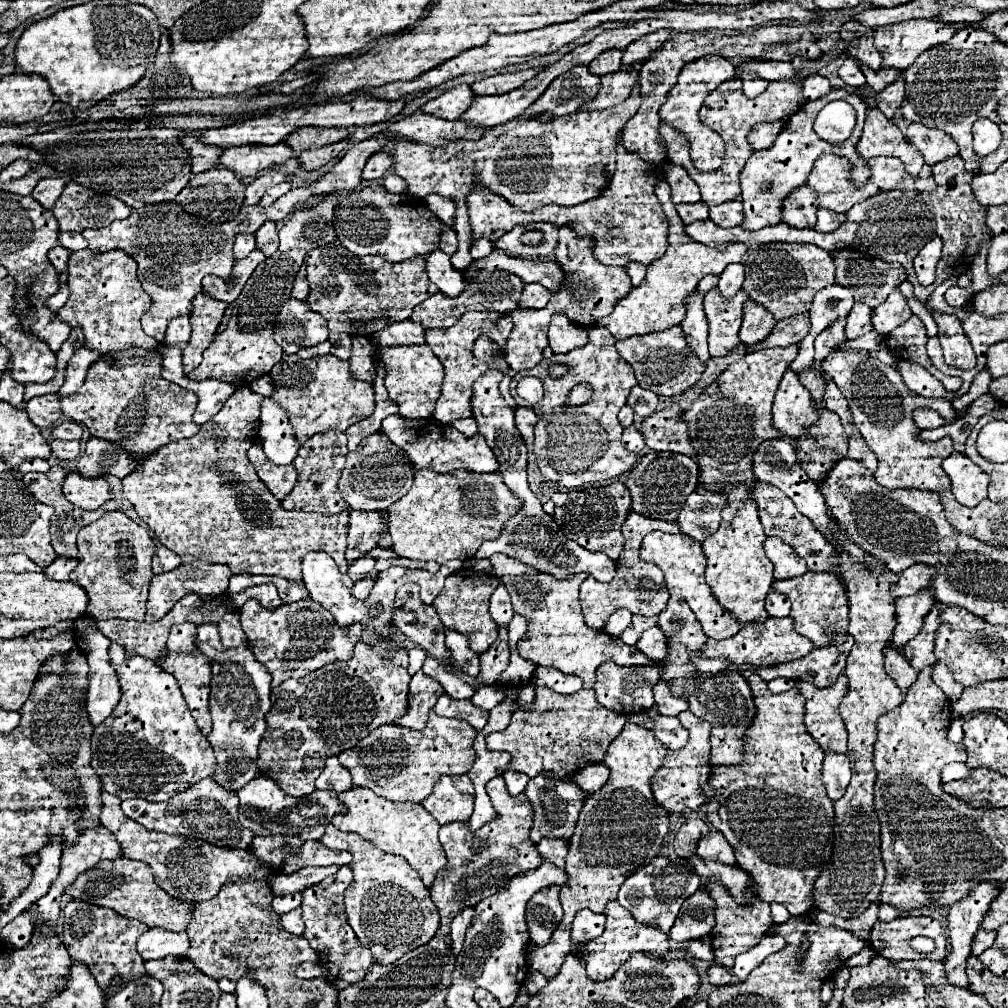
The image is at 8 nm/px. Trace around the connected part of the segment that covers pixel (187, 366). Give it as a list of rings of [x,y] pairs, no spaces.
[[[200,292],[194,298],[194,310],[190,314],[192,334],[190,334],[188,346],[182,352],[184,374],[190,374],[196,366],[200,366],[202,352],[212,344],[214,332],[216,332],[218,324],[222,322],[224,310],[226,310],[224,302],[216,302],[210,296],[206,296],[204,292]]]

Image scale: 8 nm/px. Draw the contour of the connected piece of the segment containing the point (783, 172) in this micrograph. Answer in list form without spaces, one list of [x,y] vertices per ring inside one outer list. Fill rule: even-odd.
[[[832,90],[828,92],[828,96],[822,96],[820,100],[816,102],[806,102],[792,118],[788,118],[788,122],[784,124],[782,132],[778,134],[774,146],[770,150],[764,150],[764,152],[754,152],[744,170],[742,170],[742,204],[744,204],[744,222],[740,224],[744,230],[760,230],[764,226],[774,226],[774,224],[780,224],[782,222],[782,212],[780,212],[780,202],[788,196],[788,192],[792,188],[798,188],[802,184],[806,184],[808,180],[808,174],[812,170],[812,164],[814,160],[824,154],[824,152],[832,152],[832,154],[838,154],[838,156],[844,156],[848,158],[854,166],[852,166],[852,180],[856,186],[862,186],[866,184],[868,180],[868,168],[864,166],[864,158],[858,156],[856,152],[856,142],[860,140],[860,134],[862,134],[862,126],[864,126],[864,112],[866,112],[866,106],[864,102],[860,100],[860,96],[856,94],[848,94],[846,90]],[[832,100],[846,100],[854,110],[856,110],[856,128],[854,132],[842,142],[842,144],[830,144],[822,138],[818,138],[818,134],[814,132],[812,124],[814,124],[814,118],[818,114],[818,110],[822,110],[828,102]],[[764,182],[770,182],[770,190],[762,190],[762,184]]]

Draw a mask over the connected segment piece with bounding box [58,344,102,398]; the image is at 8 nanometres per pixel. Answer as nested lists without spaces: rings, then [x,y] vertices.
[[[82,344],[80,350],[76,350],[76,354],[70,358],[70,362],[68,362],[68,366],[66,366],[66,382],[64,382],[64,386],[60,388],[58,396],[62,398],[62,396],[74,394],[74,392],[82,386],[88,368],[90,368],[100,356],[102,356],[102,354],[92,352],[90,348],[86,348],[86,344]]]

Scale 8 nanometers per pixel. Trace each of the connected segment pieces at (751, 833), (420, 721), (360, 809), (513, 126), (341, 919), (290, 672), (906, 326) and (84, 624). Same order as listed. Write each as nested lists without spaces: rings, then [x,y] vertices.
[[[740,670],[752,686],[756,704],[756,716],[748,732],[744,732],[744,760],[742,768],[716,766],[710,772],[708,782],[716,788],[716,798],[708,804],[706,816],[710,824],[728,838],[734,846],[738,866],[746,870],[756,882],[756,894],[764,902],[778,902],[788,908],[792,916],[802,916],[812,908],[812,888],[816,876],[824,866],[824,860],[832,854],[834,842],[834,802],[826,796],[822,782],[822,760],[824,752],[812,740],[804,726],[804,698],[796,690],[784,694],[772,694],[768,684],[754,670]]]
[[[418,672],[410,680],[408,712],[400,720],[396,720],[396,724],[412,728],[412,730],[422,730],[428,722],[428,712],[432,710],[432,706],[442,694],[444,694],[444,688],[436,680]]]
[[[352,788],[348,792],[338,794],[338,798],[348,806],[348,814],[336,814],[332,824],[338,830],[360,834],[364,840],[372,842],[380,850],[388,854],[402,856],[422,878],[424,886],[430,888],[434,882],[434,876],[440,868],[446,864],[444,848],[438,840],[440,824],[436,818],[430,816],[430,812],[416,802],[390,802],[386,798],[376,796],[368,788]]]
[[[636,86],[616,108],[606,108],[602,112],[576,112],[550,122],[510,120],[488,130],[478,142],[456,140],[434,148],[428,144],[396,140],[392,148],[392,170],[408,182],[410,194],[418,198],[440,194],[456,200],[454,230],[460,246],[450,260],[456,270],[466,270],[472,264],[472,238],[466,208],[466,198],[472,186],[488,188],[524,212],[532,212],[548,204],[576,206],[588,202],[600,196],[608,186],[616,168],[616,134],[640,108],[640,102],[640,88]]]
[[[342,866],[336,874],[324,878],[320,884],[302,892],[302,918],[306,922],[304,938],[310,940],[310,946],[320,954],[320,960],[324,960],[330,972],[346,984],[360,982],[368,972],[368,968],[376,964],[372,952],[360,944],[360,940],[356,938],[346,920],[344,890],[348,888],[350,882],[352,882],[352,870],[350,866]]]
[[[304,598],[292,604],[282,604],[276,610],[268,610],[256,600],[248,600],[240,608],[240,624],[248,640],[248,648],[254,652],[256,660],[268,668],[272,678],[272,688],[282,684],[292,676],[306,676],[330,662],[350,660],[356,642],[362,636],[360,624],[352,628],[340,628],[332,614],[316,604],[312,598]]]
[[[910,316],[902,326],[898,326],[896,330],[892,330],[888,336],[884,336],[888,348],[892,352],[896,352],[898,358],[902,360],[912,360],[912,362],[918,362],[922,364],[928,372],[932,372],[946,388],[950,390],[958,390],[958,386],[962,384],[960,378],[954,378],[954,376],[946,376],[942,374],[928,358],[928,352],[926,352],[926,342],[928,342],[928,336],[926,336],[926,328],[922,324],[922,320],[918,316]]]
[[[82,616],[76,620],[76,628],[74,628],[74,636],[76,636],[76,646],[82,648],[82,652],[88,656],[88,666],[90,666],[90,686],[88,686],[88,698],[86,698],[86,710],[90,714],[90,720],[94,726],[98,726],[100,722],[104,722],[112,710],[116,708],[118,700],[120,700],[120,686],[118,686],[118,674],[110,664],[110,656],[108,656],[108,646],[110,640],[106,636],[102,636],[102,632],[96,628],[96,622],[90,616]]]

